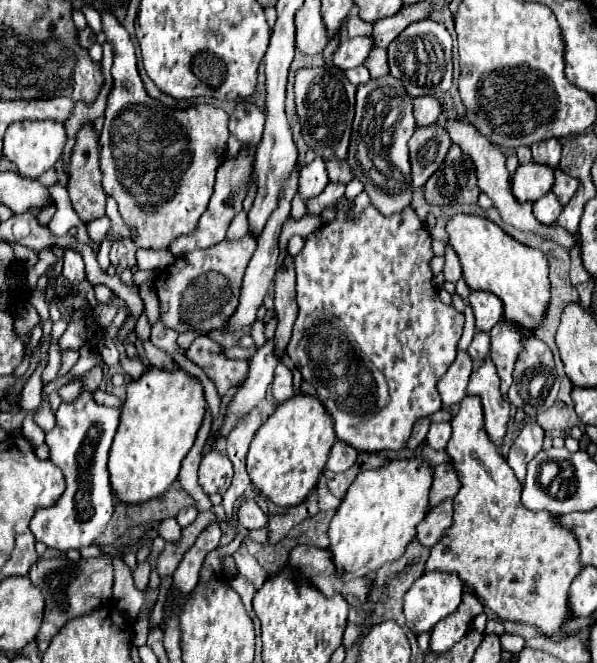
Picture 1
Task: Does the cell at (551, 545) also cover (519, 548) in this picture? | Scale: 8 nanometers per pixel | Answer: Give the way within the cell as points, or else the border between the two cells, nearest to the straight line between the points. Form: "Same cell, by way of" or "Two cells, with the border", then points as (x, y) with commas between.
Same cell, by way of (535, 551)

